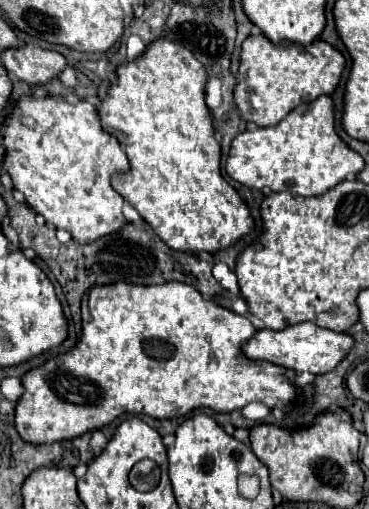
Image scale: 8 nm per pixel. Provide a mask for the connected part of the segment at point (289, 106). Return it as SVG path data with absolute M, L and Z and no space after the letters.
M253 34L243 42L239 72L245 78L235 88L235 104L247 122L275 126L297 106L321 94L333 94L343 70L345 56L325 40L315 40L309 46L277 46L263 38L263 34Z

